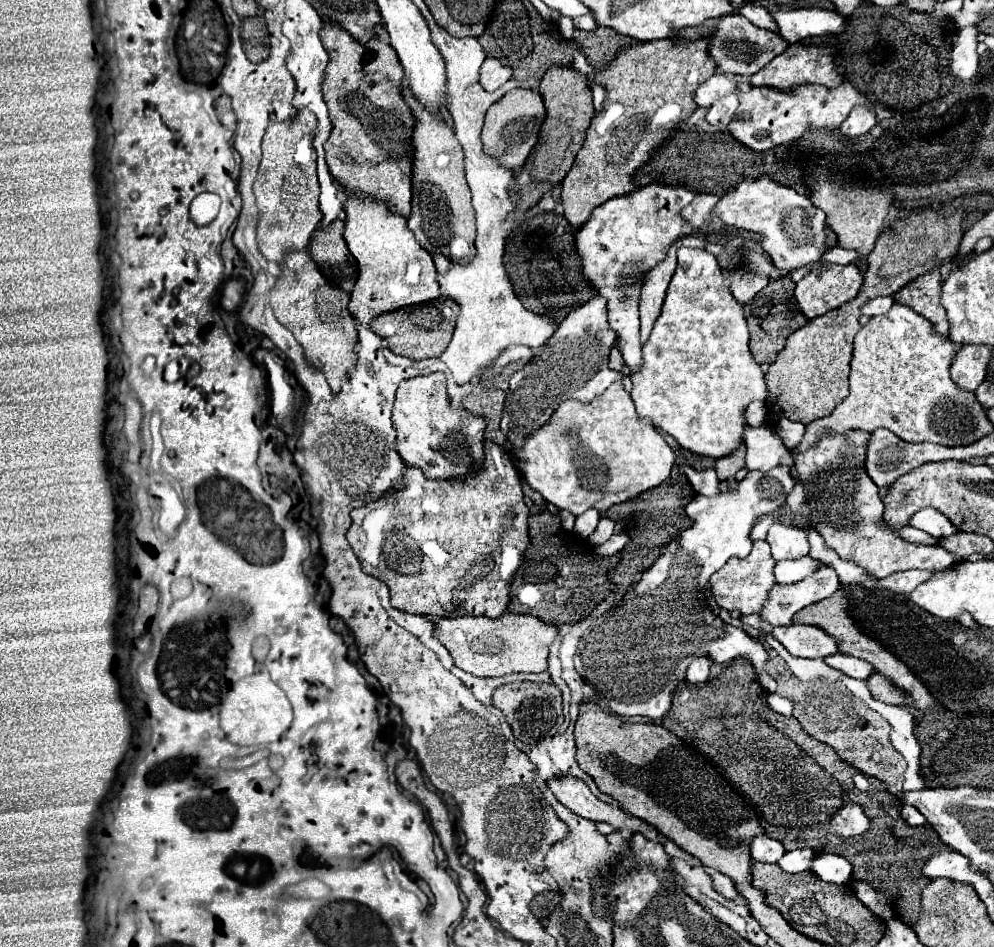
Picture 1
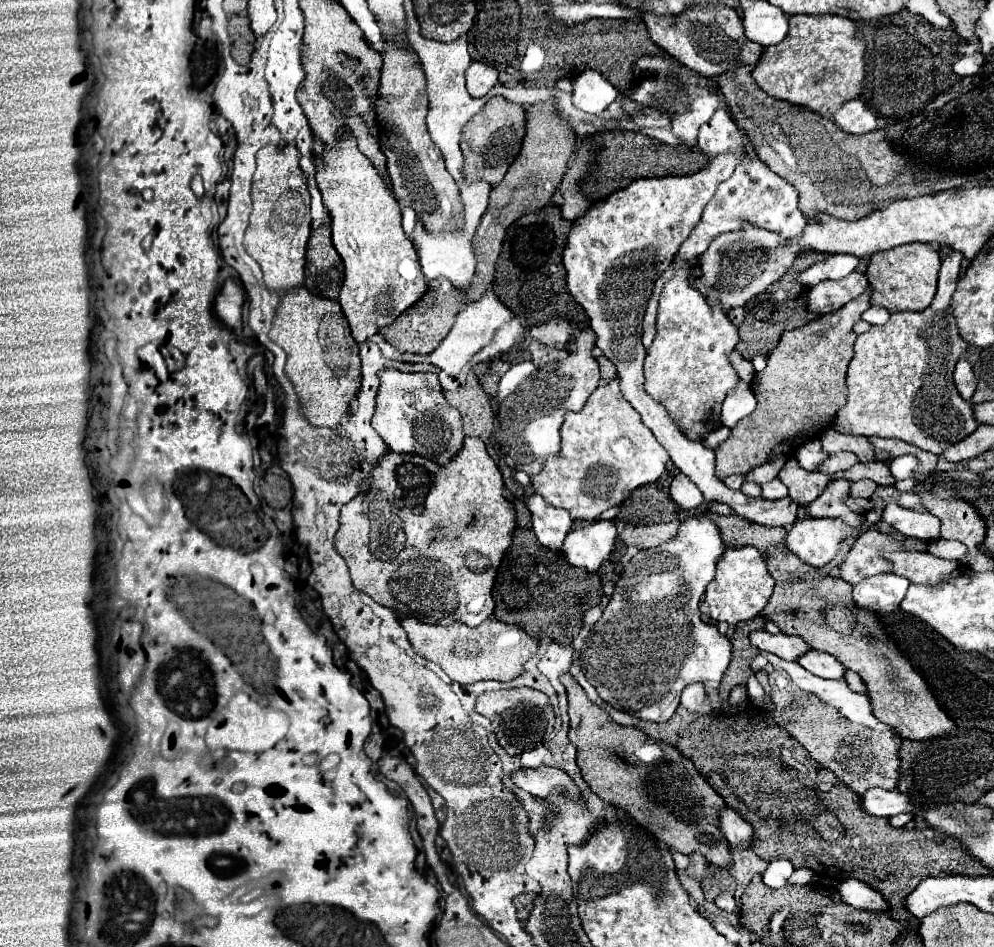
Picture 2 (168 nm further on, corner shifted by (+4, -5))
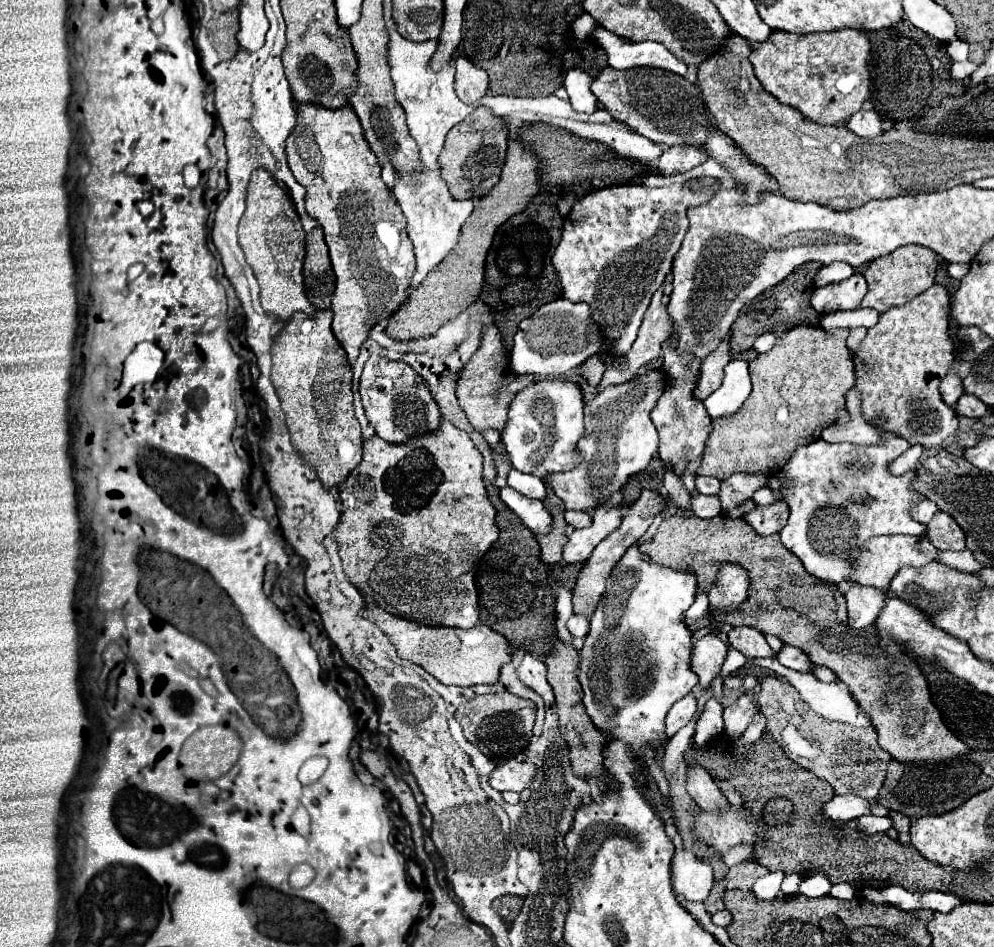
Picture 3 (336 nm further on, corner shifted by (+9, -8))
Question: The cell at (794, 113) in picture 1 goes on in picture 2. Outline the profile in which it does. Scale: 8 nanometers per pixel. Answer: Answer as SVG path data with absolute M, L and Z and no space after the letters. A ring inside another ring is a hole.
M720 154L712 158L700 172L690 176L668 178L640 178L630 186L610 194L600 202L594 202L584 216L574 220L568 234L562 262L566 268L566 286L570 276L570 294L584 308L590 320L590 328L596 334L596 346L618 368L620 388L624 398L642 416L642 422L652 430L660 444L670 454L670 460L684 472L704 494L704 498L730 504L734 514L762 524L762 526L792 526L796 520L798 504L792 498L764 500L746 498L740 490L730 490L722 480L714 476L714 450L704 448L700 442L688 440L676 424L670 420L666 408L656 404L644 392L642 362L646 350L642 346L642 316L652 296L654 282L672 264L680 244L688 238L692 228L700 222L704 206L716 194L716 188L730 178L736 168L732 154Z

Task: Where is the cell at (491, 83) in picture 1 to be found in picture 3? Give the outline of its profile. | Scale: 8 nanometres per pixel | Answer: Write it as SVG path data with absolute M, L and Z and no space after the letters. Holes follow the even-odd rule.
M457 59L457 73L455 73L455 91L461 101L475 103L479 101L489 87L489 75L485 69L475 67L469 59Z

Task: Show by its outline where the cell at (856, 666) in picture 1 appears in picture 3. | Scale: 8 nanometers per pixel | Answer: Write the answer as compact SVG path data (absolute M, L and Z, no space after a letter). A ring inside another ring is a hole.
M783 645L783 649L777 653L777 659L781 665L801 671L801 673L813 673L813 661L809 655L805 655L801 649L795 649L791 645Z

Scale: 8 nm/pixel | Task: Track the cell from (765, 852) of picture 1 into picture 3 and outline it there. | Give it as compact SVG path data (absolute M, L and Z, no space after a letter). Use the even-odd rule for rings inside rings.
M699 765L687 767L687 791L695 799L695 803L707 813L721 813L727 809L727 797L715 785L711 775Z

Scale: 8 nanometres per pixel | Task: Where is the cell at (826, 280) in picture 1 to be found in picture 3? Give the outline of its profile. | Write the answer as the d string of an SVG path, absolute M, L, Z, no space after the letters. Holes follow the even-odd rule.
M853 273L849 279L817 287L811 295L811 305L817 313L825 315L839 309L857 309L867 293L867 283L861 273Z

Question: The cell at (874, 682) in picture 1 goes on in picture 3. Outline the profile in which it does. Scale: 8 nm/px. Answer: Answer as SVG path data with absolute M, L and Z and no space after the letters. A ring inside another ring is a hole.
M815 665L815 667L813 667L813 675L815 675L817 679L825 681L825 683L839 683L839 677L833 675L833 671L827 669L827 667L819 667L819 665Z

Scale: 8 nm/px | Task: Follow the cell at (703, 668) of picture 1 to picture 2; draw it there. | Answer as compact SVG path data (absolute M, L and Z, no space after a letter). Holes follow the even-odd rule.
M690 684L684 688L682 698L680 698L680 706L688 712L698 712L702 702L704 702L704 684Z

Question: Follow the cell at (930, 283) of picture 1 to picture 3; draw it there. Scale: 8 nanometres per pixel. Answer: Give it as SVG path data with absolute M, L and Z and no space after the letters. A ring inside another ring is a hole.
M905 245L885 257L873 259L867 265L867 269L863 271L869 291L863 297L861 307L871 307L871 309L885 313L893 307L905 305L913 297L925 293L935 283L935 267L937 267L937 253L927 247L921 247L921 245Z

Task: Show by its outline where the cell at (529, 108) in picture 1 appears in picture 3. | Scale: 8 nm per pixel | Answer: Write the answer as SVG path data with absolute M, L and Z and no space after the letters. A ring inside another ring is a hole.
M477 107L473 115L457 123L445 139L445 147L439 155L443 179L449 183L449 191L457 199L477 199L487 195L499 181L505 155L507 155L507 123L493 115L489 107Z

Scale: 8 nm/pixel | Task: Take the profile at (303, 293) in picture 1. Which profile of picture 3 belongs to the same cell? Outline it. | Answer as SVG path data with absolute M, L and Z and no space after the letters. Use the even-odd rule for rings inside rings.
M317 309L313 317L309 317L303 311L293 313L291 319L285 323L285 327L279 331L279 335L273 337L271 357L273 357L271 381L281 399L281 407L285 411L285 421L291 433L293 447L307 459L309 465L313 465L319 471L319 479L321 483L325 483L325 487L343 483L347 475L361 461L363 439L361 439L359 421L355 419L355 411L353 411L353 393L351 393L353 371L341 343L335 339L331 331L331 309L325 311Z

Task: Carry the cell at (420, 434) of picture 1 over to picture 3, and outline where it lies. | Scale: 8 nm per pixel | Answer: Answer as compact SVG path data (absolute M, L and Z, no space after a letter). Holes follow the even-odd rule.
M371 355L365 363L359 391L369 423L373 425L375 433L387 443L393 445L407 443L409 439L439 431L441 425L439 405L431 397L431 391L427 389L423 377L409 365L401 361L389 361L379 355Z

